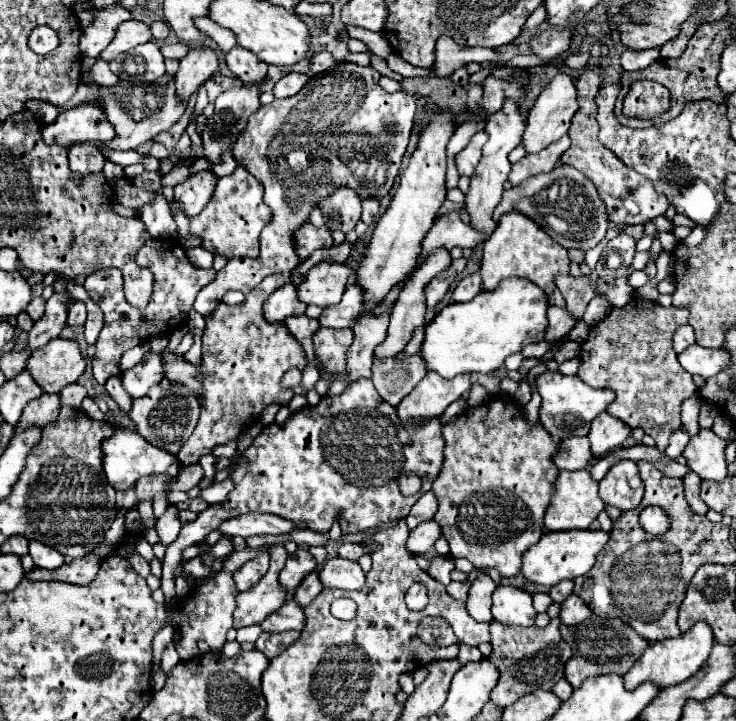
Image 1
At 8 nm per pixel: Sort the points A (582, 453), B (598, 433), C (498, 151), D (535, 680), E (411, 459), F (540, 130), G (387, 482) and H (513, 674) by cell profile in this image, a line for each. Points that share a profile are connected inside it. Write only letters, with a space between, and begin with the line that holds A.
A
B
C
D H
E G
F

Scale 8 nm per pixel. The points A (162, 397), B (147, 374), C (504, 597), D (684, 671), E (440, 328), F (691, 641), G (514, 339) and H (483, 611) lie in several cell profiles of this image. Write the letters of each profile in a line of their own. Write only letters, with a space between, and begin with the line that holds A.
A
B
C
D F
E G
H

